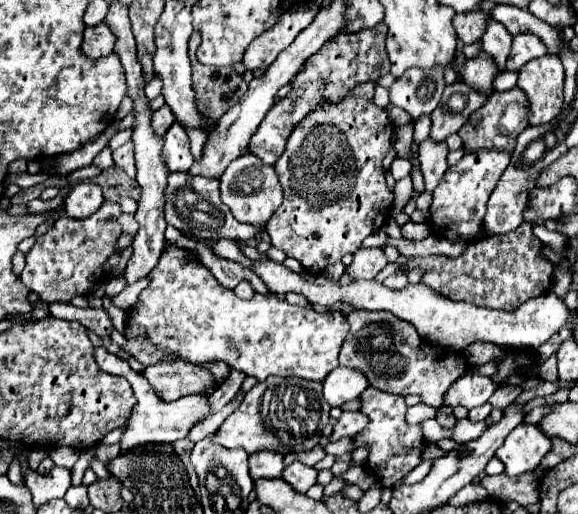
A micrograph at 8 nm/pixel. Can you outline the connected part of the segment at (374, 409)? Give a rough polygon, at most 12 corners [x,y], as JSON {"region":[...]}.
{"region":[[367,387],[369,417],[353,437],[367,467],[393,487],[421,463],[421,425],[401,395]]}

